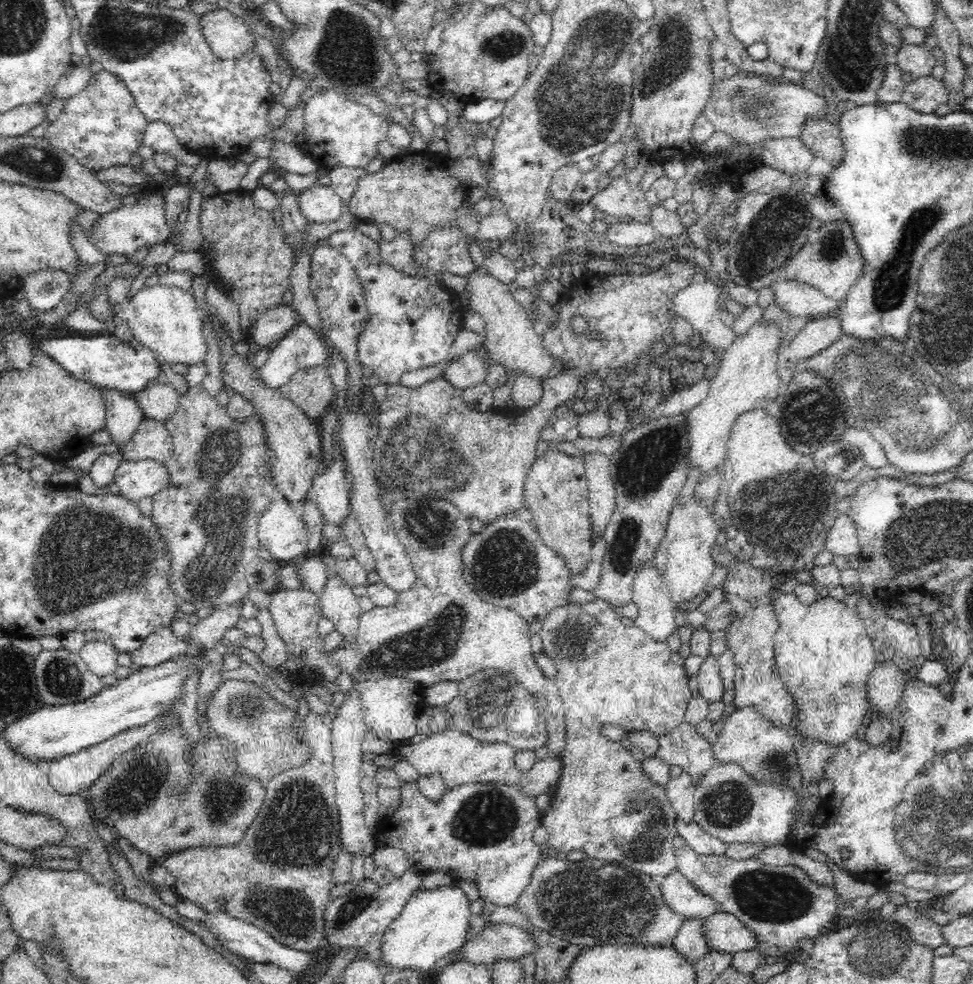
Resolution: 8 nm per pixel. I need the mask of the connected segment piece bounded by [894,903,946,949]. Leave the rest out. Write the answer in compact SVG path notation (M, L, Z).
M909 903L909 908L906 908L906 904L902 905L902 908L898 908L894 912L894 920L898 926L904 926L902 930L906 930L914 943L933 949L946 944L944 935L942 935L942 925L932 920L925 912L921 914L920 910L915 911L914 904L913 908L911 908L911 903Z

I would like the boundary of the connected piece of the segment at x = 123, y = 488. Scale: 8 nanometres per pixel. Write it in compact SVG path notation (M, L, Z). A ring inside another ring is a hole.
M124 460L114 474L119 494L134 502L166 490L170 477L166 465L154 460Z

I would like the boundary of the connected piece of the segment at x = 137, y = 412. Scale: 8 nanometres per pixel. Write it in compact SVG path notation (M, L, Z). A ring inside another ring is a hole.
M98 388L106 407L106 428L112 437L112 444L118 447L118 455L122 457L121 448L131 440L139 424L146 418L134 397L124 395L116 389Z

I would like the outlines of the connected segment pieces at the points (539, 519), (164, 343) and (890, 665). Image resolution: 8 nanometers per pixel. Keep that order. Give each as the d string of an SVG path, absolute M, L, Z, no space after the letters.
M549 448L542 457L535 458L524 480L524 489L524 506L532 515L544 544L562 557L570 574L584 573L594 543L593 532L589 530L589 492L584 459Z
M157 284L140 289L132 299L126 298L112 311L112 317L117 322L126 322L134 338L154 351L160 363L167 362L171 366L177 362L186 366L195 365L204 362L208 352L202 333L203 315L196 308L195 300L191 291Z
M878 662L867 680L872 714L890 715L898 707L902 692L913 676L912 672L900 669L894 662Z

